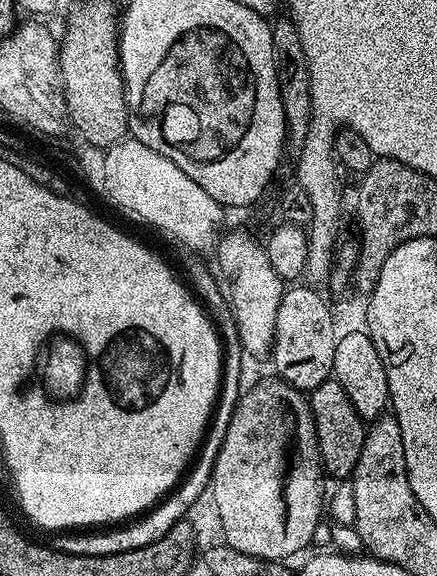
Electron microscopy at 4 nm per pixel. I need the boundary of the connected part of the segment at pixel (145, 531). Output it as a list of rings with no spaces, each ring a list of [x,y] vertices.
[[[198,454],[195,456],[190,469],[196,472],[196,475],[193,475],[190,470],[187,472],[187,476],[192,479],[192,483],[184,479],[188,487],[180,483],[179,485],[183,487],[184,491],[180,490],[177,486],[175,490],[172,491],[176,499],[169,494],[167,497],[172,500],[172,503],[169,503],[166,499],[163,500],[168,507],[161,501],[155,504],[143,517],[137,518],[127,525],[120,525],[115,529],[105,530],[108,531],[105,535],[92,535],[96,533],[56,533],[51,536],[51,546],[55,547],[57,551],[61,551],[67,555],[109,555],[110,553],[126,553],[126,549],[138,549],[142,545],[150,545],[154,541],[158,541],[183,517],[187,511],[187,507],[195,501],[200,491],[210,483],[211,476],[208,473],[208,463],[213,463],[212,459],[201,459]]]

